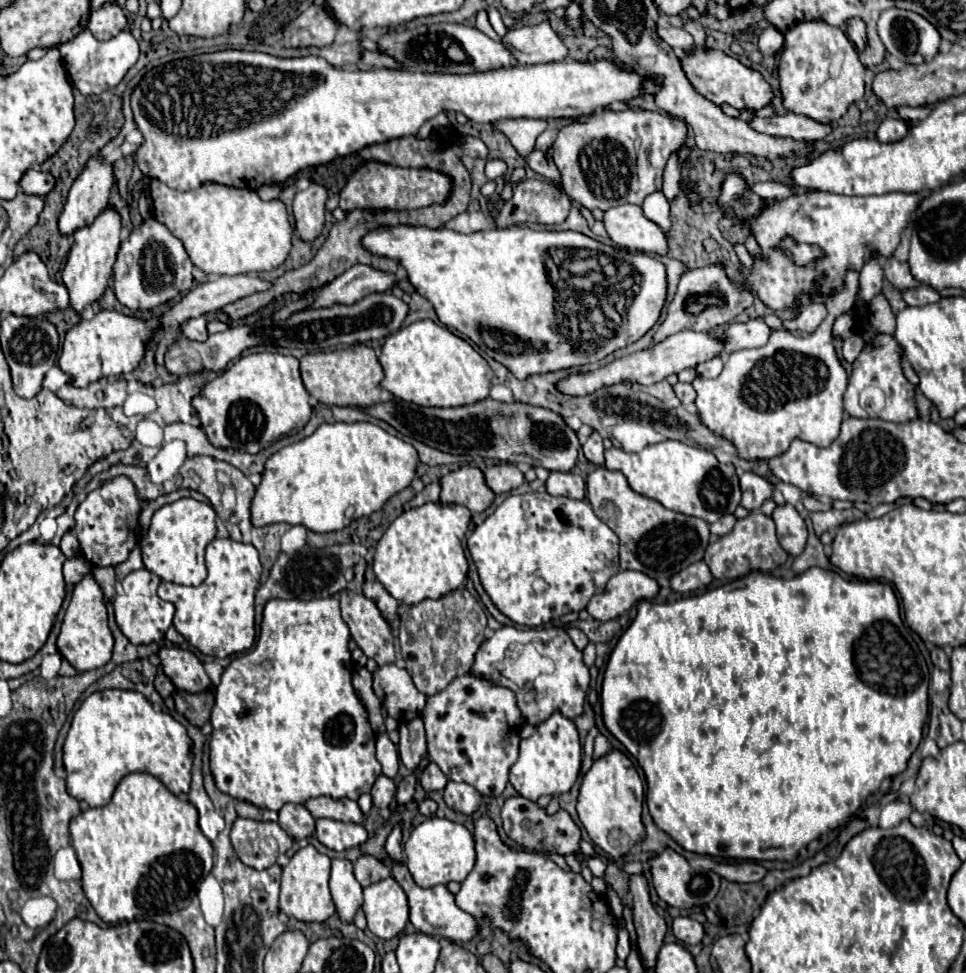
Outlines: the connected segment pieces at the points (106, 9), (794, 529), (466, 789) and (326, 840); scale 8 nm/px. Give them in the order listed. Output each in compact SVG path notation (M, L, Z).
M104 5L90 13L88 29L98 41L112 39L116 33L124 31L128 25L124 9L120 5Z
M784 503L774 509L772 519L776 523L776 533L778 533L778 541L782 549L790 555L800 555L806 545L808 531L798 511L790 503Z
M448 781L448 785L444 787L444 801L450 809L464 813L464 815L472 815L478 805L480 805L480 793L468 785L468 783L456 783L456 781Z
M316 819L314 827L316 827L318 841L338 853L356 845L364 845L368 839L364 825L358 825L358 823L344 823L336 819Z

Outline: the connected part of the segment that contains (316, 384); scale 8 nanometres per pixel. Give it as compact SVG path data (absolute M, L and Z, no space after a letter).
M352 345L338 351L328 353L310 353L300 359L300 375L304 387L312 397L316 397L324 405L340 405L340 407L368 407L374 403L388 401L392 395L386 391L380 381L384 371L376 359L376 353L368 345Z

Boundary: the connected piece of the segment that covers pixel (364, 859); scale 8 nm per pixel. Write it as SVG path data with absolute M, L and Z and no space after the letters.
M362 855L354 863L354 873L356 873L356 879L360 881L360 885L368 887L380 879L386 879L390 875L390 865L386 865L384 861L380 861L372 855Z

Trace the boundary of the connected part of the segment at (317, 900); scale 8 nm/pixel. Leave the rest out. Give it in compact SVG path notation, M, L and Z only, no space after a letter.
M306 845L298 849L282 871L280 909L286 915L296 917L300 921L320 921L320 923L326 921L336 911L328 889L328 879L330 879L330 857L322 855L314 845Z

